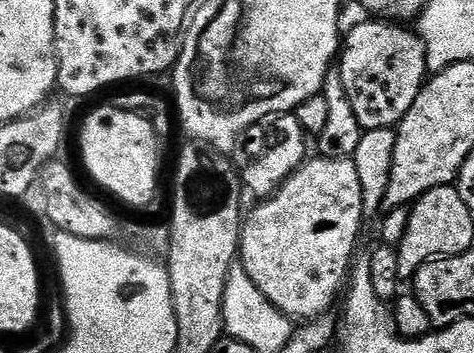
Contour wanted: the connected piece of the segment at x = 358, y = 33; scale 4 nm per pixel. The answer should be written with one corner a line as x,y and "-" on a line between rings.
377,17
368,21
370,23
355,24
350,31
348,28
339,55
343,89
347,89
351,109
355,109
355,117
359,117
362,132
396,128
407,109
415,105
415,97
419,97
429,71
425,42
416,30
409,28
408,31
405,28
408,26

